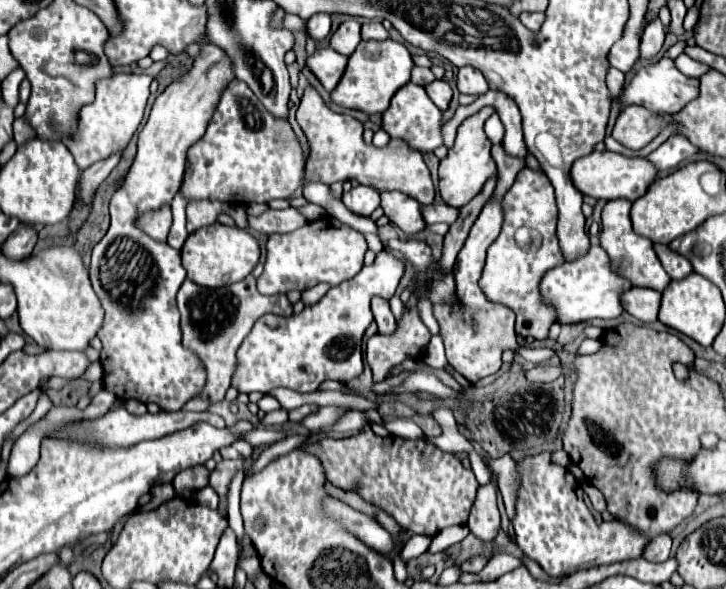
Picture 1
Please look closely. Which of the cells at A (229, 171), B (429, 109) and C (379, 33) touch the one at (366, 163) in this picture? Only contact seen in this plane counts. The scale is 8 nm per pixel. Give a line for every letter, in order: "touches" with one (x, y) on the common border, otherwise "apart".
A: touches (311, 180)
B: touches (405, 145)
C: apart

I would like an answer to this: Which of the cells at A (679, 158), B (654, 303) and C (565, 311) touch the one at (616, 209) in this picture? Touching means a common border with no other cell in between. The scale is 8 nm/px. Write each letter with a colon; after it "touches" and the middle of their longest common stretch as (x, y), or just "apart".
A: apart
B: touches (648, 288)
C: touches (613, 266)

